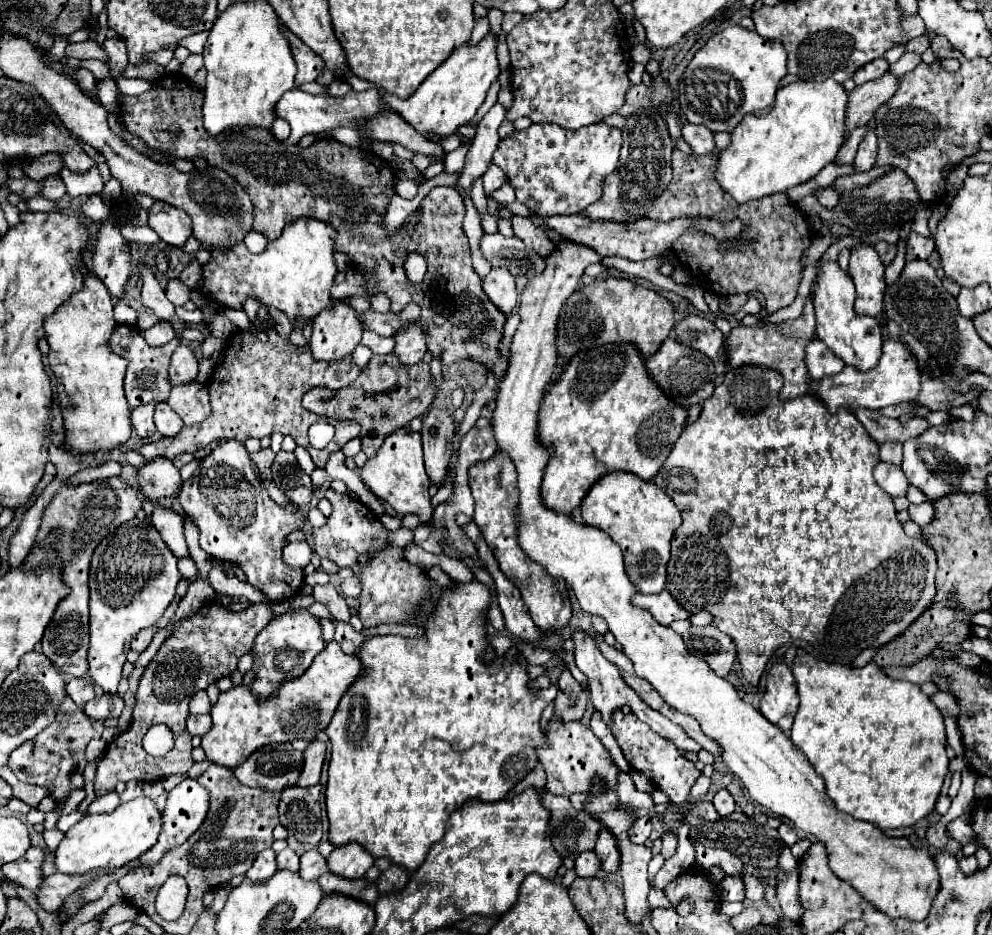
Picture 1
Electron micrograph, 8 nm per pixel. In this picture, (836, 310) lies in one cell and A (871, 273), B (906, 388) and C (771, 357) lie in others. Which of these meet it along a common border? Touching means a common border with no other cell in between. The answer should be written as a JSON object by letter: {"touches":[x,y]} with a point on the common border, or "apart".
{"A":{"touches":[855,298]},"B":{"touches":[871,368]},"C":{"touches":[815,317]}}

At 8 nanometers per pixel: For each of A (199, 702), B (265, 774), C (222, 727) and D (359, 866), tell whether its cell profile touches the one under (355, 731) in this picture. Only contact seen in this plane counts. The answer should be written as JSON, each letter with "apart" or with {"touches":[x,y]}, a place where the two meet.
{"A":"apart","B":"apart","C":{"touches":[345,690]},"D":{"touches":[360,844]}}

